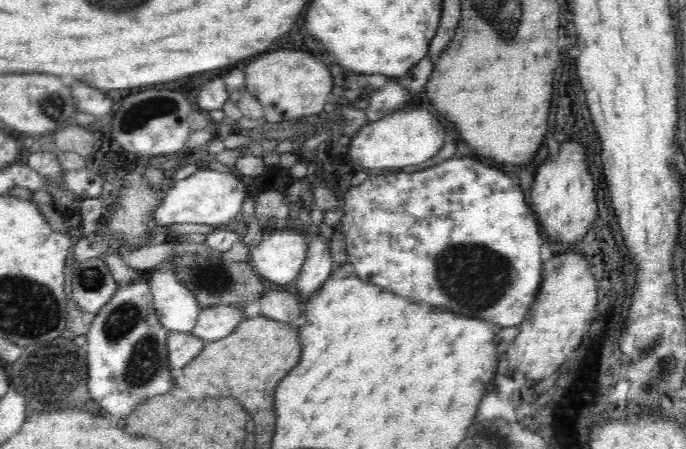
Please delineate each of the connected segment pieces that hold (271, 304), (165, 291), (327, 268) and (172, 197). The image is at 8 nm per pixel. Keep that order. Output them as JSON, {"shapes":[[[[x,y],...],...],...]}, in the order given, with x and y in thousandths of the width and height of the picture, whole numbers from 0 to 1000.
{"shapes":[[[[391,648],[379,664],[379,699],[408,713],[408,717],[426,717],[431,708],[437,708],[440,690],[437,673],[429,655],[420,650],[397,650]]],[[[222,597],[223,675],[230,713],[246,737],[274,742],[283,728],[292,684],[283,657],[265,639],[248,608]]],[[[458,523],[449,546],[445,581],[440,586],[440,601],[429,624],[431,646],[446,670],[455,664],[472,628],[481,619],[485,588],[481,570],[481,543],[469,526]]],[[[289,376],[280,390],[254,405],[233,439],[233,452],[224,468],[223,499],[302,499],[327,506],[351,472],[353,450],[359,439],[357,412],[337,385],[310,376]]]]}

